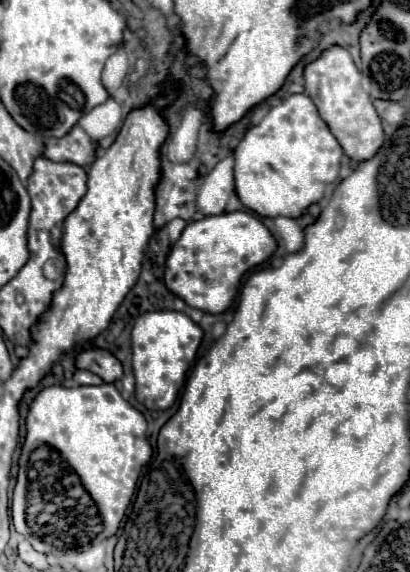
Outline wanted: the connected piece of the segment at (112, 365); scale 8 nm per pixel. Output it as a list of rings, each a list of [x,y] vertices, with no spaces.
[[[99,349],[83,351],[75,357],[75,365],[79,369],[87,369],[87,371],[99,375],[105,383],[113,383],[123,377],[121,363],[115,357],[111,357],[107,351],[99,351]]]

